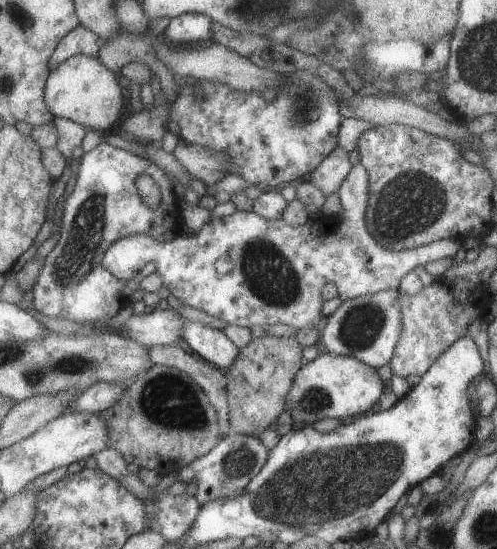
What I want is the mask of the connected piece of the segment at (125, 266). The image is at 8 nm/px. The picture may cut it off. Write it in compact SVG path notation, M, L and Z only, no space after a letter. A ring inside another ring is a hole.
M358 163L337 188L341 199L341 211L330 216L320 216L307 220L303 225L290 226L281 218L268 220L255 212L236 211L224 217L210 217L198 232L177 234L171 241L158 242L153 238L135 234L114 241L104 253L101 265L121 281L127 281L145 265L155 264L155 272L160 275L162 285L183 304L201 309L229 325L239 327L265 328L266 325L283 323L296 332L301 327L314 327L321 331L323 318L320 314L321 288L326 283L336 287L340 301L360 295L369 295L379 290L397 289L400 279L413 270L419 270L427 261L452 258L461 243L454 239L444 239L410 250L392 252L381 247L367 231L369 189L366 169Z

